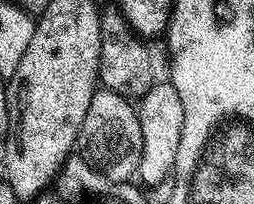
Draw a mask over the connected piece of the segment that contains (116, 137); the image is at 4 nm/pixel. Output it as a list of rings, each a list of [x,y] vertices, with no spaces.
[[[97,89],[94,97],[90,97],[90,109],[86,109],[86,117],[82,117],[78,151],[94,170],[101,171],[108,179],[116,183],[131,180],[138,172],[138,161],[142,157],[142,129],[137,108],[118,93]]]

